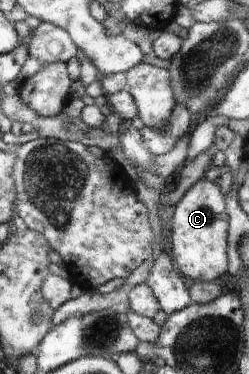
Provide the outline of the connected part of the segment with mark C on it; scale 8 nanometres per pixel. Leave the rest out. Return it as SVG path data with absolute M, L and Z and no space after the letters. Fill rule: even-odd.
M205 177L194 183L168 216L172 230L172 259L177 263L182 277L189 283L203 281L214 282L220 275L228 271L226 259L226 233L228 233L228 219L224 211L224 195L220 195L220 186L208 181Z

